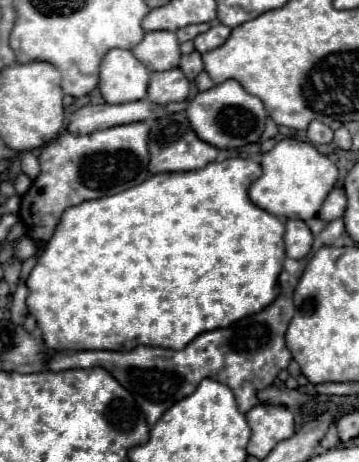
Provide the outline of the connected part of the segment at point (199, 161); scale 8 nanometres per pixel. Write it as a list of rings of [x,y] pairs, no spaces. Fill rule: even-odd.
[[[166,113],[166,115],[150,121],[148,151],[150,151],[148,171],[152,175],[162,173],[162,171],[196,171],[196,169],[202,169],[208,163],[212,163],[220,153],[212,145],[198,141],[196,133],[190,129],[186,113]]]

